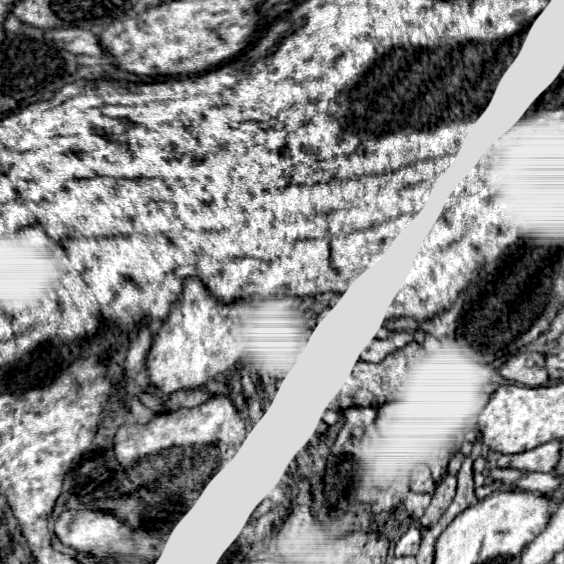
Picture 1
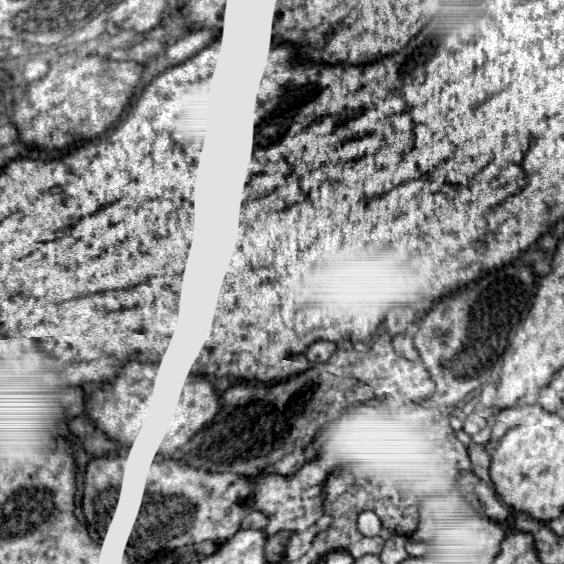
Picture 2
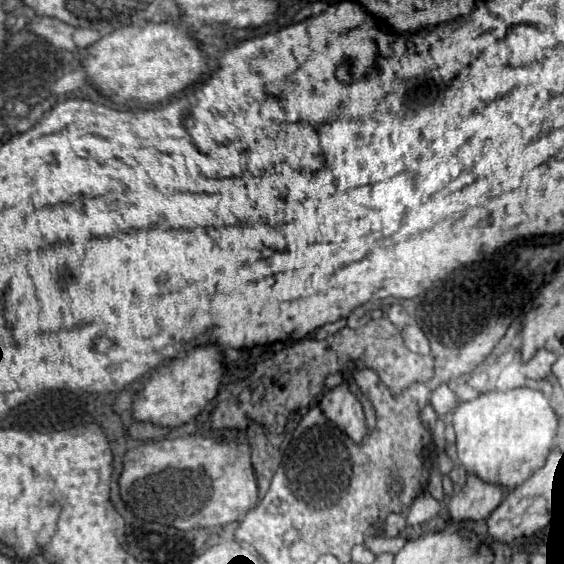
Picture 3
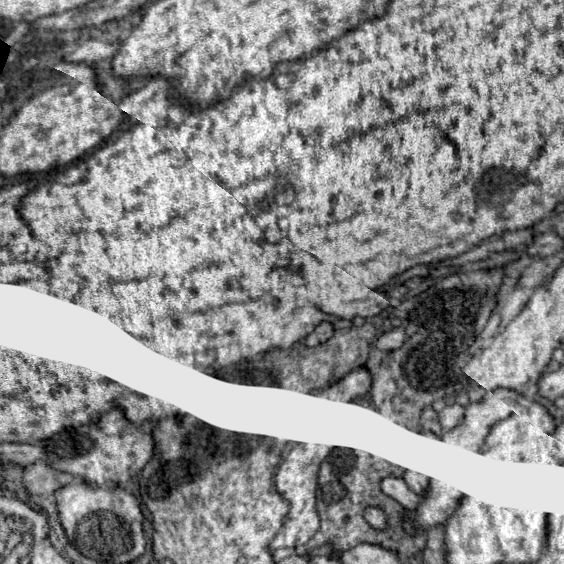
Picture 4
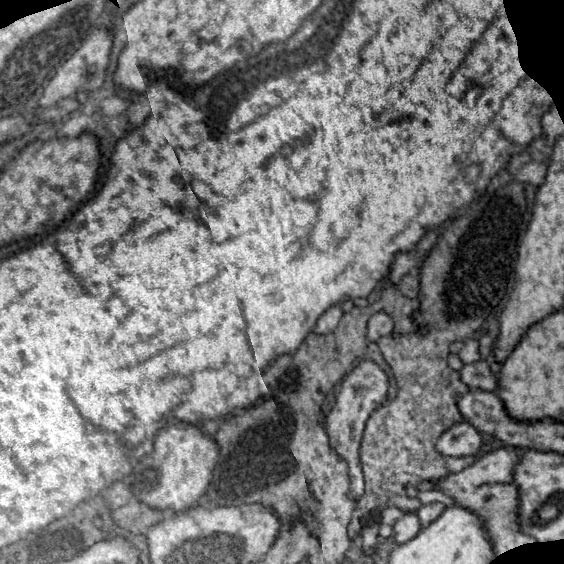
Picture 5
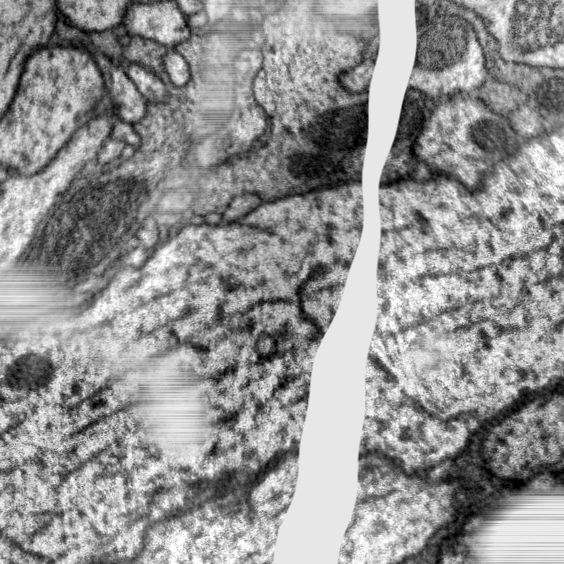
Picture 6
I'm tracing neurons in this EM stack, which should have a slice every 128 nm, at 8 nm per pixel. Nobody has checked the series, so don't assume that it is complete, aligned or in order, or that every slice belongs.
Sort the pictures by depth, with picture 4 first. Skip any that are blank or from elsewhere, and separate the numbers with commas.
4, 6, 5, 2, 3, 1

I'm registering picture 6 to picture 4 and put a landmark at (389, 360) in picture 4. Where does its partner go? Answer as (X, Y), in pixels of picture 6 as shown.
(175, 186)

